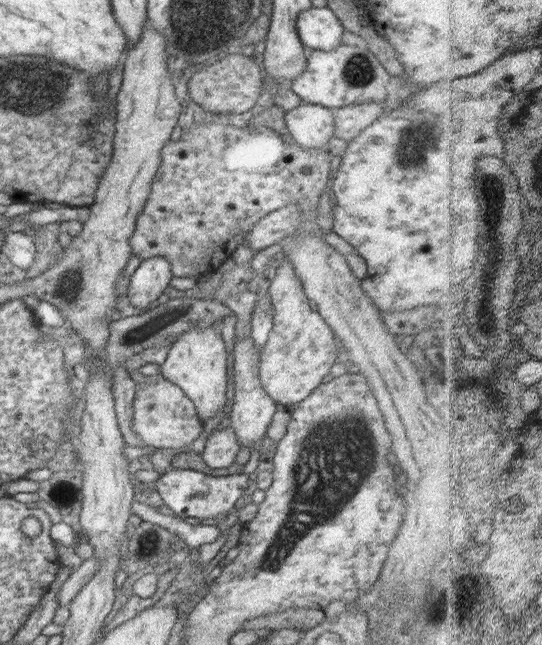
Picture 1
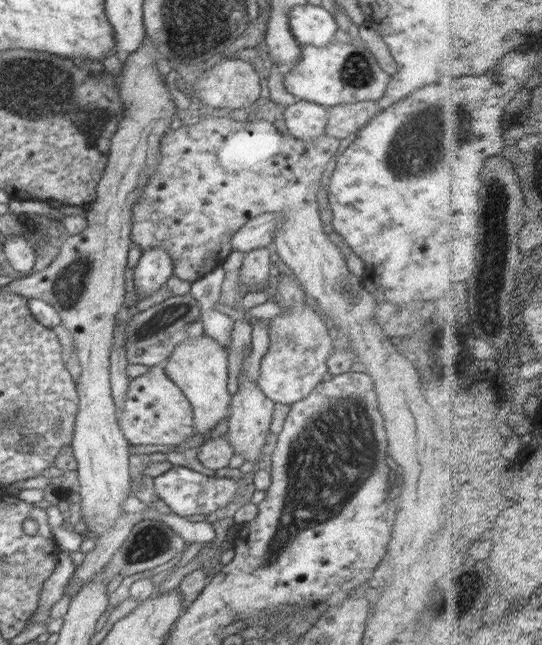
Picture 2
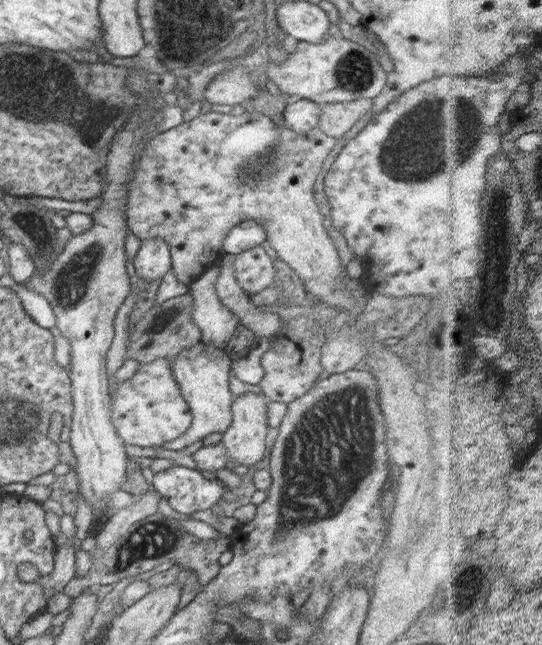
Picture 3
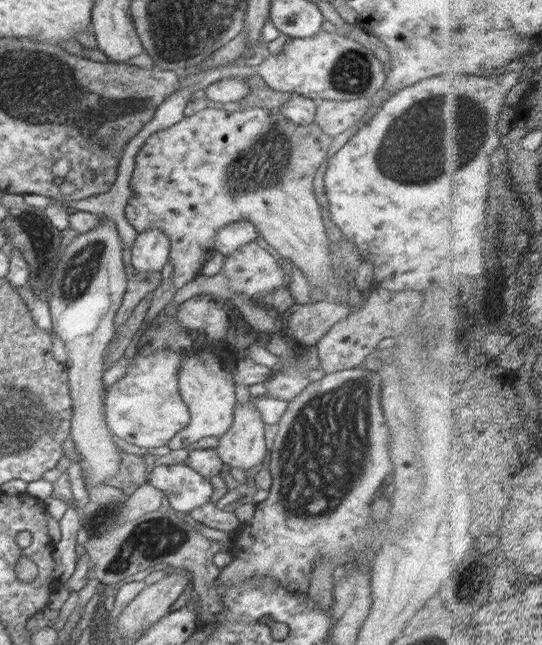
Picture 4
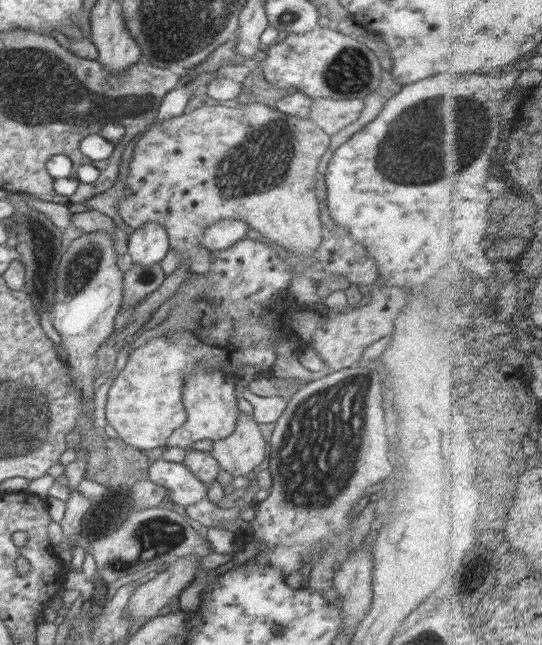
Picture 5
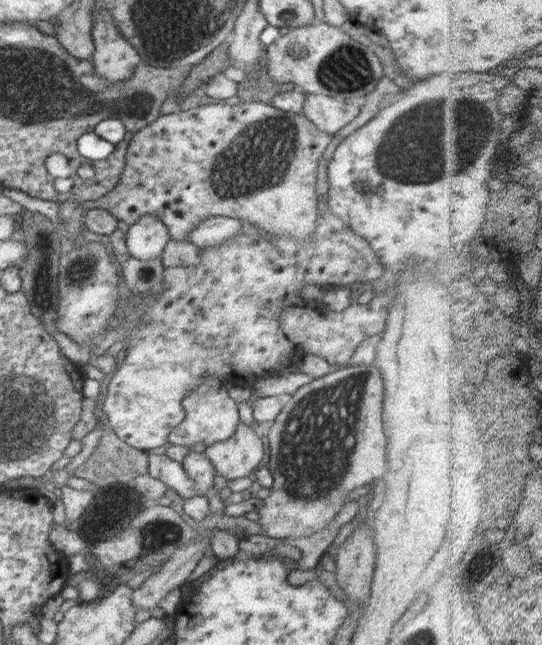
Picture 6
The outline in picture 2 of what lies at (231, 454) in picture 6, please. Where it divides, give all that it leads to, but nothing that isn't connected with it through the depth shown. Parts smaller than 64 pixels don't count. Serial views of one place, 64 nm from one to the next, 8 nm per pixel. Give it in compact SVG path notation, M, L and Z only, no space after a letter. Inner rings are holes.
M239 376L240 388L232 395L230 405L230 416L228 418L228 442L234 453L241 454L244 460L256 461L262 454L262 447L269 434L269 426L272 422L275 402L270 400L257 386L257 382L248 381L245 376Z

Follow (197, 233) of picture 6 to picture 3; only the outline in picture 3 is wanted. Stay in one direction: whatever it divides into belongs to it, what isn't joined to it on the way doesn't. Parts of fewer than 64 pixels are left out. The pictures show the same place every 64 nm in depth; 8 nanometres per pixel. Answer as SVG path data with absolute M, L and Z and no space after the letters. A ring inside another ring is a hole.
M256 220L241 222L225 234L223 252L225 255L236 255L254 246L260 246L267 239L267 233Z

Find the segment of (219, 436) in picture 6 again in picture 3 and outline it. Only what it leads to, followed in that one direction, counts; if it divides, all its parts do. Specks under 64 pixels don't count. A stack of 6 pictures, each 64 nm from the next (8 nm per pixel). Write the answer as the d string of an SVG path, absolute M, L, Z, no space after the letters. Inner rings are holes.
M203 341L180 351L172 359L173 376L180 388L184 400L188 402L192 414L191 425L186 433L170 442L160 444L159 448L169 450L183 450L186 446L203 440L208 434L224 432L232 422L231 404L234 394L230 391L230 375L232 374L231 359L225 349L220 349Z

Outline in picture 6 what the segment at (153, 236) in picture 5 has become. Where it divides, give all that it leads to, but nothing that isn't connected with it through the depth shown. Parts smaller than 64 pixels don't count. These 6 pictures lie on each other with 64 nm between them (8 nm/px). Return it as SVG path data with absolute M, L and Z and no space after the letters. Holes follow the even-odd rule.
M146 214L129 225L126 245L129 256L137 260L153 260L162 255L169 240L169 231L160 217Z

